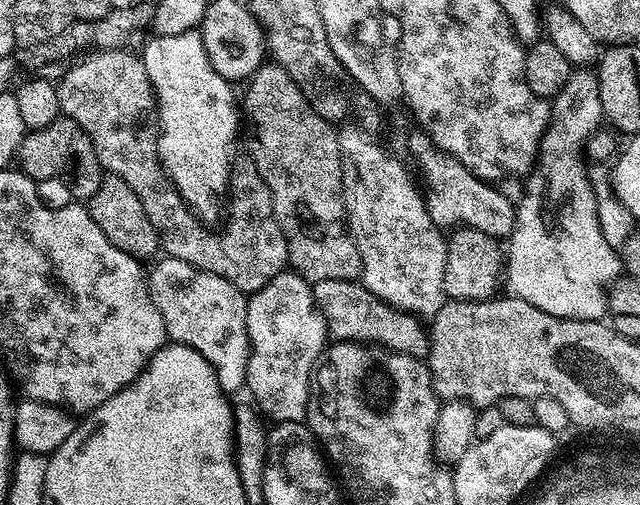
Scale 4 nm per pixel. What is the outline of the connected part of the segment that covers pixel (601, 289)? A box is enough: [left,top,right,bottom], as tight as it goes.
[505,68,621,321]

